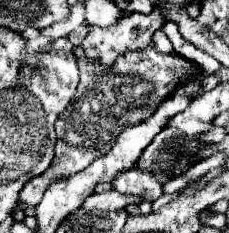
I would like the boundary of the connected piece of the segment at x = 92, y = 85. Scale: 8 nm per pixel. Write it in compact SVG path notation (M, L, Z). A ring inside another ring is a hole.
M151 46L143 52L125 52L123 58L107 70L103 70L99 62L87 62L79 48L75 52L79 56L81 82L75 92L73 104L67 106L67 114L59 118L59 122L55 122L55 162L41 176L33 178L23 186L23 190L19 192L17 208L21 204L37 206L43 198L43 192L53 180L65 178L67 174L75 174L87 164L91 164L95 158L107 154L121 130L149 118L159 106L159 102L167 98L167 94L171 94L171 90L175 90L179 82L185 82L187 78L195 78L199 74L197 64L191 66L191 62L185 62L179 54L161 56Z

